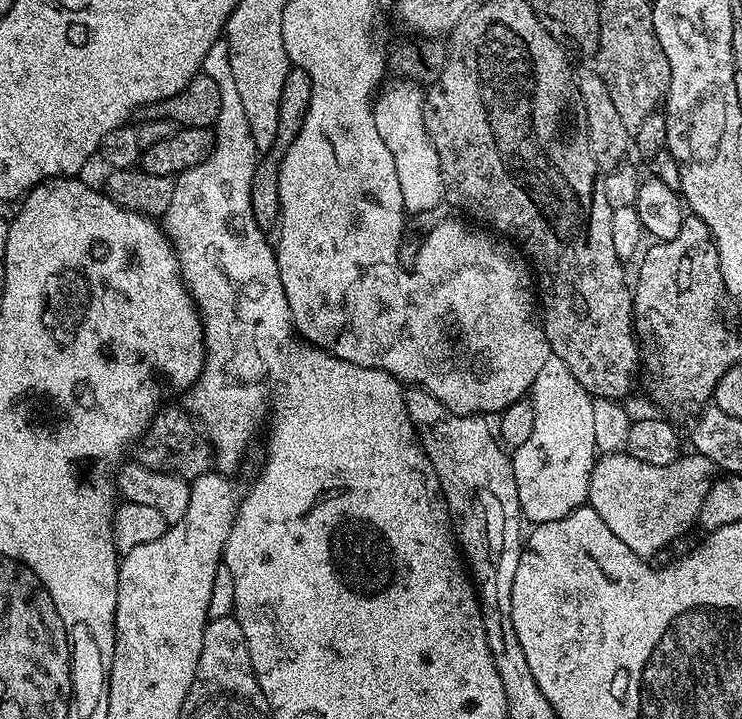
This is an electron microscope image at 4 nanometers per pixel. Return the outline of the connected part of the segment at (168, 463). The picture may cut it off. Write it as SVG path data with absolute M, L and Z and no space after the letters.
M161 407L153 417L152 423L143 437L144 449L138 456L138 462L150 470L181 476L184 480L191 482L198 479L199 476L213 471L212 442L208 439L207 431L195 415L189 414L187 411L184 413L180 408L168 407Z

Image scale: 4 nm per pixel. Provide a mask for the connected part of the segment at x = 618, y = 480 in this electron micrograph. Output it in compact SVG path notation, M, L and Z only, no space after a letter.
M627 454L601 455L590 474L588 504L610 526L614 538L622 538L635 556L652 558L691 520L706 498L718 469L710 458L681 455L666 466L650 466Z

